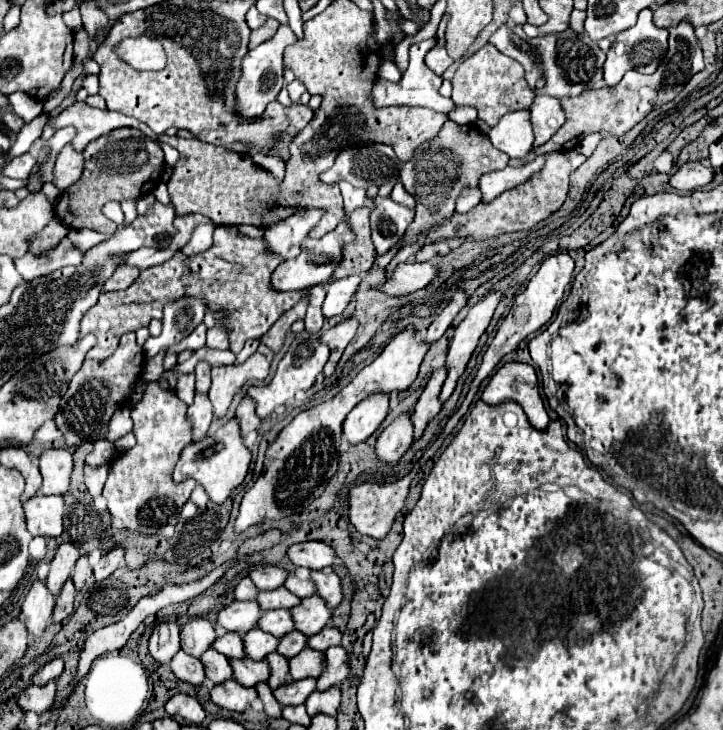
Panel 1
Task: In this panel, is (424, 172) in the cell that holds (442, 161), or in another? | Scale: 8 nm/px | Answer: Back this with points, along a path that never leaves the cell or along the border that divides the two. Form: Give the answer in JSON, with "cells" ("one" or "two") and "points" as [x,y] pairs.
{"cells":"one","points":[[432,165]]}

